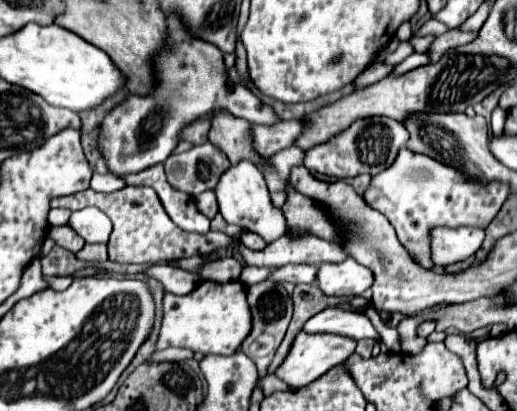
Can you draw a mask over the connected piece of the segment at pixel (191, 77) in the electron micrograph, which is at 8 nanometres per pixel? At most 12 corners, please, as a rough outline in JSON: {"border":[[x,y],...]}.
{"border":[[166,18],[158,90],[100,122],[96,148],[124,178],[166,158],[216,108],[278,122],[222,50]]}

